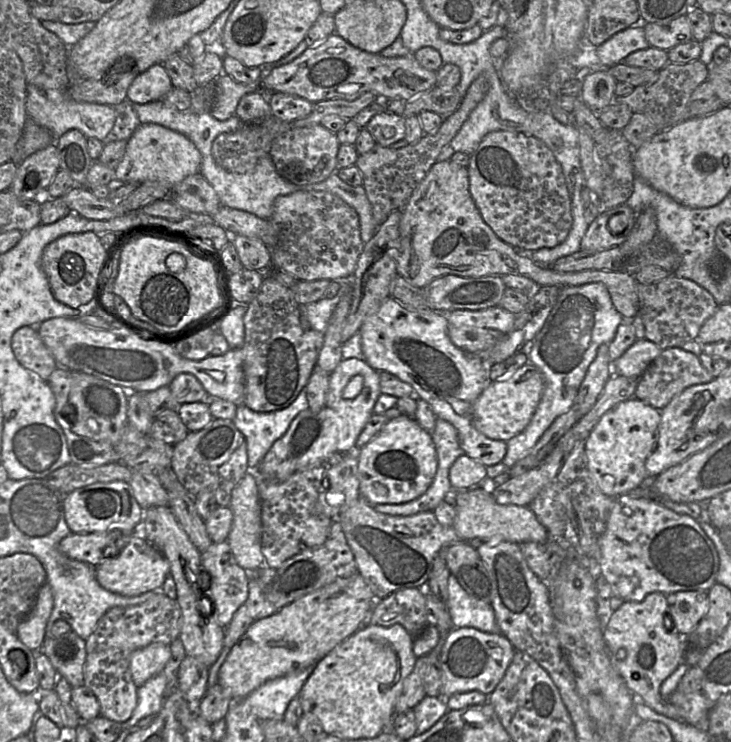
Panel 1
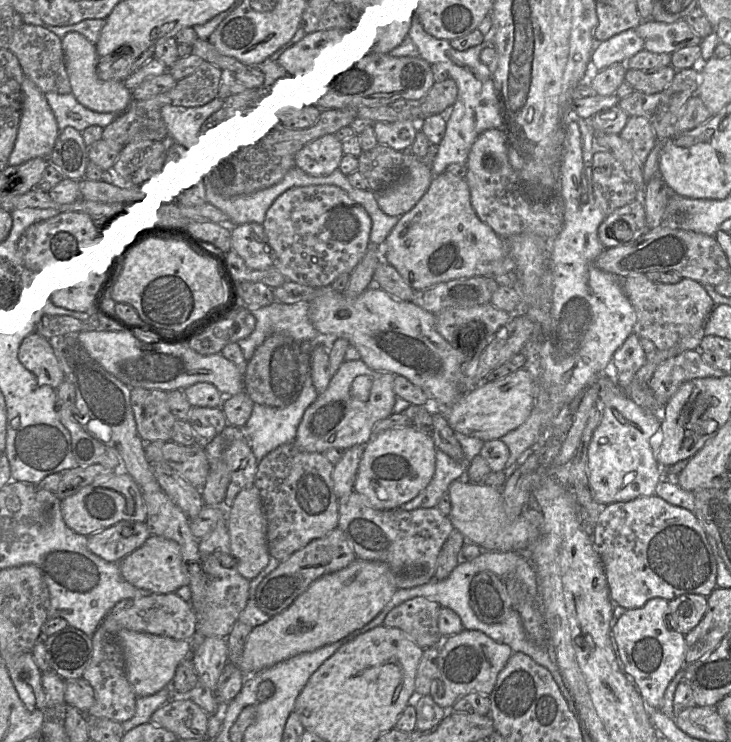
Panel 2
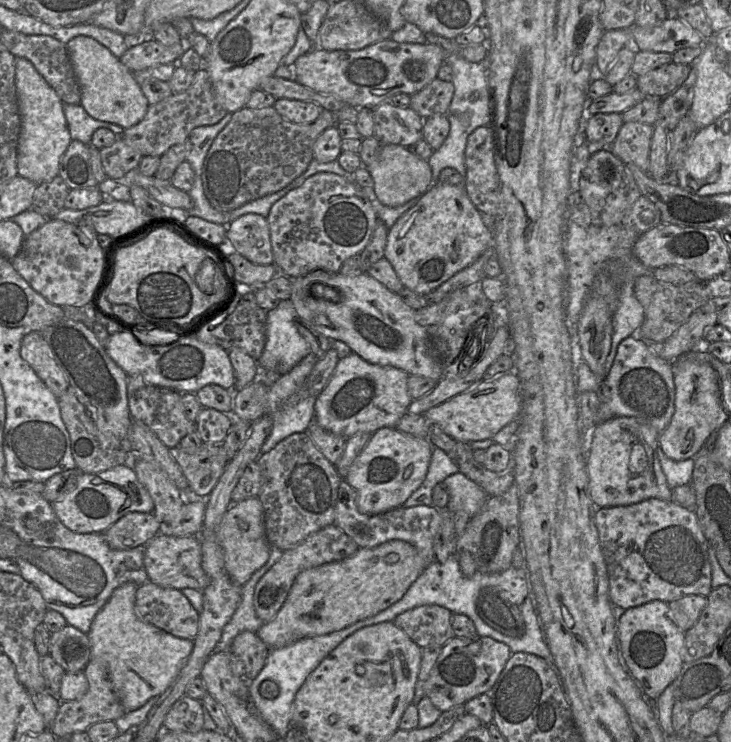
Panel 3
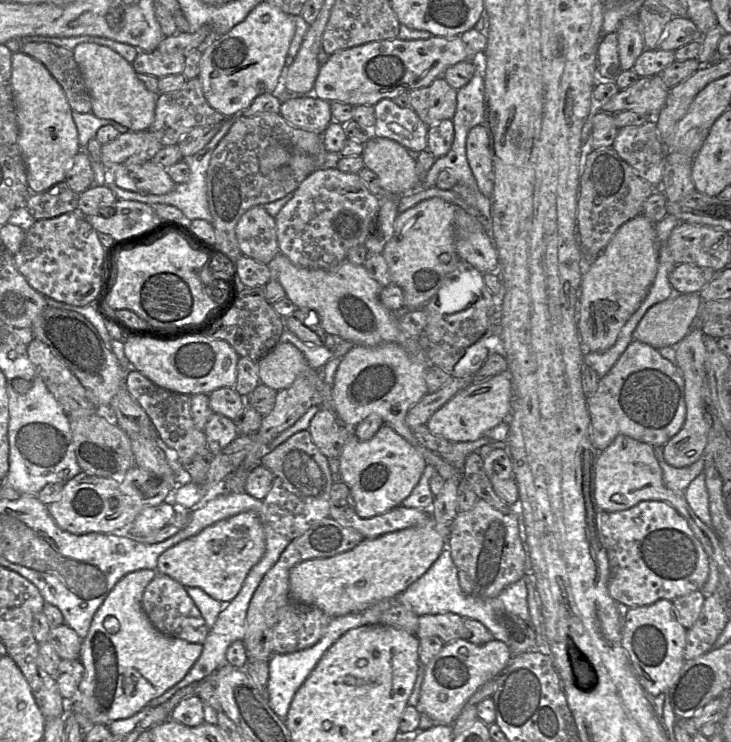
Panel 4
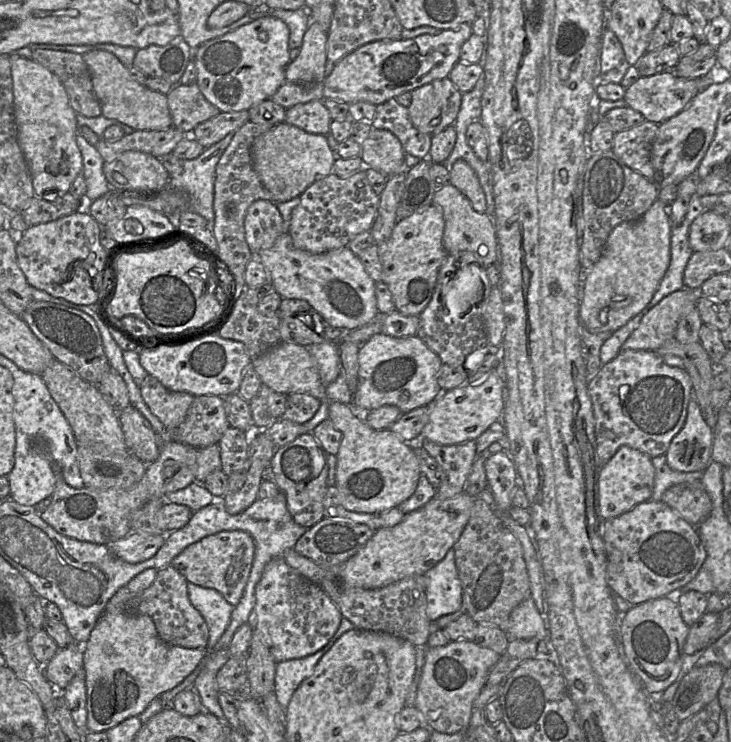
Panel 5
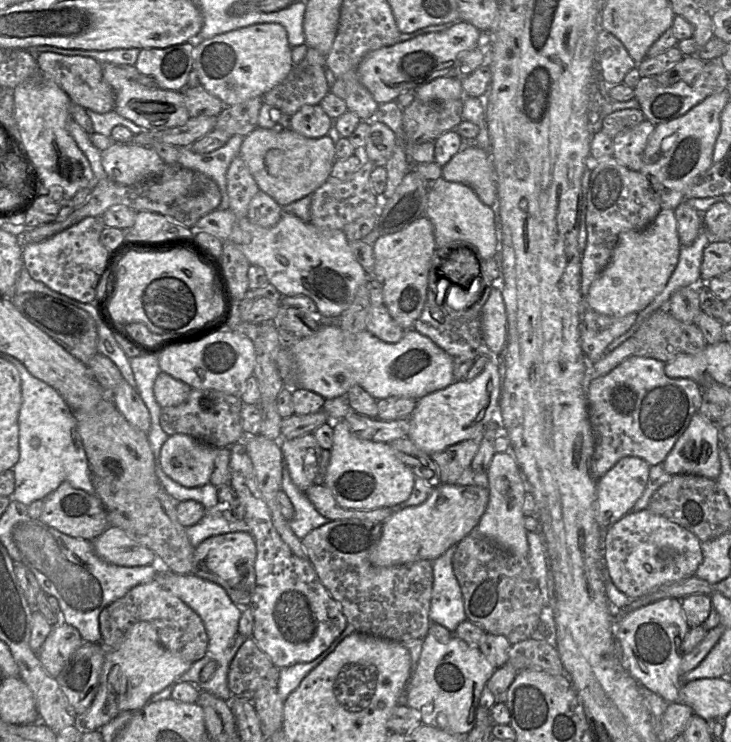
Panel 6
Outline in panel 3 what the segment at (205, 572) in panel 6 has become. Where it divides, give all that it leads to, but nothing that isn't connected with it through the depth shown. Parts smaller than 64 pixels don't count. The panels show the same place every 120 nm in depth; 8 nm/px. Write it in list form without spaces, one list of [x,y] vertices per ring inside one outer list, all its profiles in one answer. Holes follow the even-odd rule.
[[[258,496],[232,503],[221,520],[219,540],[229,576],[237,585],[243,586],[268,561],[271,552],[266,538],[263,506]],[[157,534],[145,545],[144,568],[149,581],[165,588],[183,590],[193,588],[203,591],[209,584],[208,575],[202,568],[200,536],[169,536]]]

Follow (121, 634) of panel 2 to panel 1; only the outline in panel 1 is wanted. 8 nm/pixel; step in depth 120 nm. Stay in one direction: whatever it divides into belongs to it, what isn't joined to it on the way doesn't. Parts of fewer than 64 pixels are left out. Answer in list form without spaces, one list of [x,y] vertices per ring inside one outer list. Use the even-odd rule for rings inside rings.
[[[152,643],[135,650],[130,659],[130,672],[136,687],[161,674],[171,656],[170,646]]]

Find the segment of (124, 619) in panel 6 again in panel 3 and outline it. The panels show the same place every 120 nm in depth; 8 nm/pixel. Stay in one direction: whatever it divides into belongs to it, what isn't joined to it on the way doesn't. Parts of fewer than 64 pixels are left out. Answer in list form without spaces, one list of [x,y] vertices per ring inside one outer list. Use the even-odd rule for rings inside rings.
[[[151,581],[138,587],[135,615],[173,636],[194,640],[199,629],[199,612],[181,590],[165,588]]]

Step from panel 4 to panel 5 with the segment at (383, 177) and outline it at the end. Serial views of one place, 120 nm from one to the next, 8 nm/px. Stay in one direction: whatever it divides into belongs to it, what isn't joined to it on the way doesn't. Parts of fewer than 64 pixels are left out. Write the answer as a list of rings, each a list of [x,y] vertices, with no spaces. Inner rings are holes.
[[[372,128],[361,146],[360,158],[365,168],[372,168],[386,177],[407,173],[406,153],[399,139],[390,131]]]

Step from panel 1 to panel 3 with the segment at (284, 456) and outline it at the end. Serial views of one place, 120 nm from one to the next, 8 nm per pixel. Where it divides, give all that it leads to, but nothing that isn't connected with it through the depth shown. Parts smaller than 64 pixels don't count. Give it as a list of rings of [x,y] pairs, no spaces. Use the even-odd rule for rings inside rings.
[[[352,352],[338,361],[332,377],[316,398],[314,418],[319,426],[345,440],[361,432],[373,434],[383,427],[396,428],[412,402],[407,389],[408,377],[409,374],[399,368],[369,363]]]

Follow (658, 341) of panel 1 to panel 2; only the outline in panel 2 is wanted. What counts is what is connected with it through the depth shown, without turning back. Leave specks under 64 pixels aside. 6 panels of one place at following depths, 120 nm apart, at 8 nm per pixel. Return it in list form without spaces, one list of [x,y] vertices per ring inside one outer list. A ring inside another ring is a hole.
[[[644,273],[630,274],[626,278],[618,278],[618,279],[623,279],[623,289],[636,312],[636,322],[633,327],[633,333],[635,333],[639,338],[647,338],[650,341],[652,341],[657,350],[665,350],[671,348],[675,346],[678,342],[680,342],[683,338],[691,336],[694,333],[696,333],[699,329],[704,328],[706,320],[708,319],[709,315],[711,314],[712,310],[715,307],[715,303],[710,297],[710,295],[707,293],[707,291],[705,290],[705,287],[701,283],[689,278],[683,277],[681,281],[679,281],[676,284],[653,282],[649,280]]]

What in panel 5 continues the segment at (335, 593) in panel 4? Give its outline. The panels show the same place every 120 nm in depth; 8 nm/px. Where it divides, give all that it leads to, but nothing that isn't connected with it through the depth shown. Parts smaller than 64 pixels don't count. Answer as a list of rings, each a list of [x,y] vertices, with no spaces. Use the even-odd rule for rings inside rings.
[[[464,492],[448,499],[435,496],[421,508],[405,514],[396,526],[376,530],[354,556],[336,567],[321,568],[293,548],[286,550],[283,558],[289,567],[317,585],[323,578],[328,578],[340,579],[351,587],[378,589],[407,577],[425,575],[457,542],[469,521],[476,499]]]

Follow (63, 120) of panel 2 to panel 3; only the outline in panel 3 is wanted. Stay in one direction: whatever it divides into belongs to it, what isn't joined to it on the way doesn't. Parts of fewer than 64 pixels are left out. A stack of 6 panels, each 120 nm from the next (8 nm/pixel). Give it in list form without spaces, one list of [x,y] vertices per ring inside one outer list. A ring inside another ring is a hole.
[[[63,103],[63,112],[71,139],[81,141],[86,145],[90,144],[92,135],[98,128],[108,128],[118,137],[125,130],[117,124],[94,119],[80,104]]]

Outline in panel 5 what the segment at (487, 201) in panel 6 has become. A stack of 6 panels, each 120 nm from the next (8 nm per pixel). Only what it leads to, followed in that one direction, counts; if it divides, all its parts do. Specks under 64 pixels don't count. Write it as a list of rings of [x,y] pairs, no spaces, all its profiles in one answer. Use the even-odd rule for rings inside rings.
[[[457,160],[449,170],[450,184],[460,190],[478,213],[487,209],[486,197],[473,168],[464,160]]]

